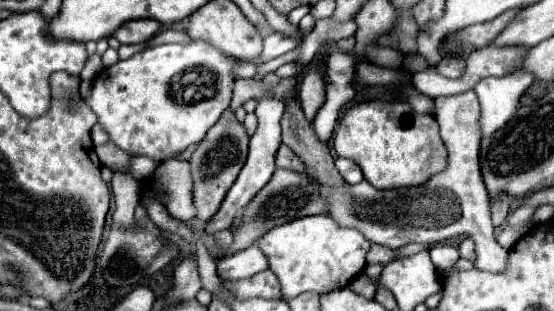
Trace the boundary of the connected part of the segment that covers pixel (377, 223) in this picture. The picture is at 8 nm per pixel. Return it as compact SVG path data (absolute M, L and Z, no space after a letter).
M473 90L455 96L439 96L435 100L435 118L441 126L441 138L449 152L447 168L441 174L433 176L427 184L417 188L375 190L365 180L355 186L343 188L321 186L321 196L327 198L329 204L329 216L335 218L341 226L357 228L369 242L393 250L411 242L437 244L449 240L451 236L469 236L479 250L479 270L503 270L507 250L503 250L493 236L489 194L479 170L479 116L481 108Z

